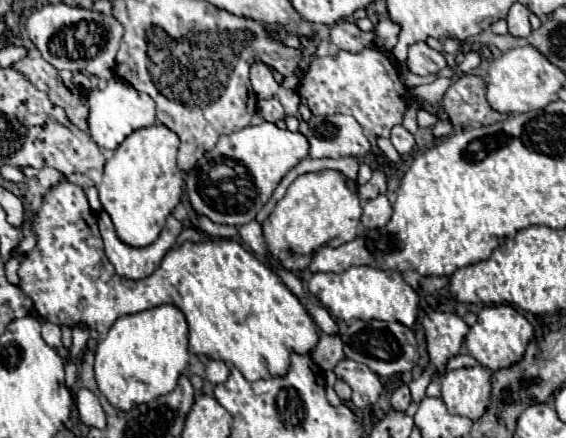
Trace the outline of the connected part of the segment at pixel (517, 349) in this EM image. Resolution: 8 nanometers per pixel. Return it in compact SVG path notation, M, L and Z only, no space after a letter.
M491 305L483 307L481 313L477 315L477 323L469 329L465 337L465 345L469 353L487 369L497 371L497 369L507 369L513 365L513 361L521 361L525 355L525 345L533 341L533 325L511 305Z

